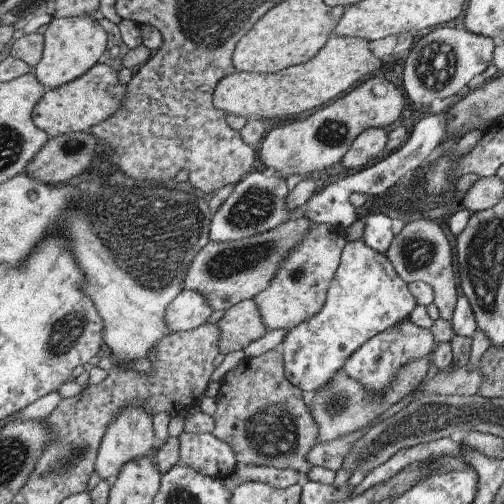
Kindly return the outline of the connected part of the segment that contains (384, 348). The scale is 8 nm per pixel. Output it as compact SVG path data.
M408 317L362 344L349 356L343 368L353 379L360 381L364 386L368 385L371 393L381 395L381 390L391 383L395 373L402 365L413 359L427 358L433 346L434 340L431 331L419 328Z

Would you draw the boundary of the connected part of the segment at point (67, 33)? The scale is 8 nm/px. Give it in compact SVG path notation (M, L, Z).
M94 17L54 18L44 32L42 59L33 73L40 85L56 89L86 74L107 52L107 34Z

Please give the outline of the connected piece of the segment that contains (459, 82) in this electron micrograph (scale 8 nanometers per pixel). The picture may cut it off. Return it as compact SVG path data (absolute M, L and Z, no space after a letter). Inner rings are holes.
M440 25L412 48L404 66L404 90L416 104L430 105L436 98L448 98L493 63L494 50L492 38L473 34L464 28Z

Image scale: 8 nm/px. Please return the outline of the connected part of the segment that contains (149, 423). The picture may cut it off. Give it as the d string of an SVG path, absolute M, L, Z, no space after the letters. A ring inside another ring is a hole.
M137 401L134 405L127 407L106 430L97 455L95 471L100 475L102 481L107 481L108 478L117 478L125 465L141 457L146 457L146 452L155 444L153 418L141 410L141 403Z

